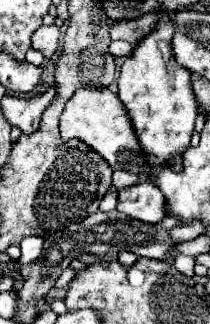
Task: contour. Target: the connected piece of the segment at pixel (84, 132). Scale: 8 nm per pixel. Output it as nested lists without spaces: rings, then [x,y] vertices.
[[[92,87],[78,89],[64,107],[64,113],[60,117],[60,129],[64,141],[70,141],[72,137],[86,141],[108,161],[112,169],[126,169],[130,173],[140,173],[148,165],[146,153],[142,151],[136,139],[136,131],[132,127],[128,111],[118,99],[118,95],[112,93],[110,89],[92,89]]]

